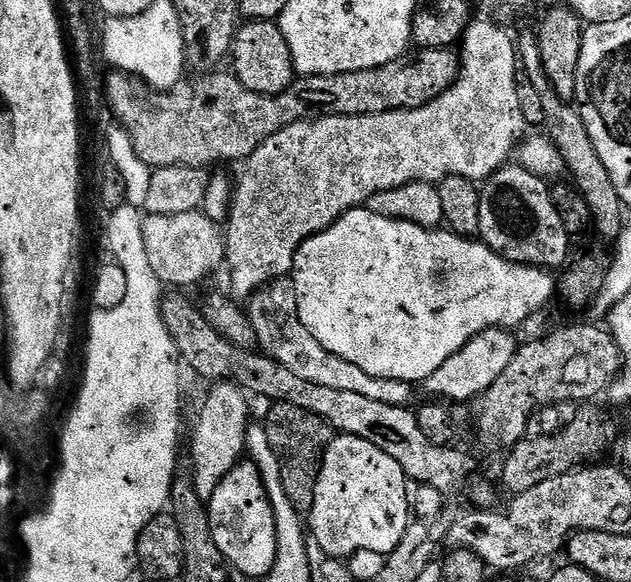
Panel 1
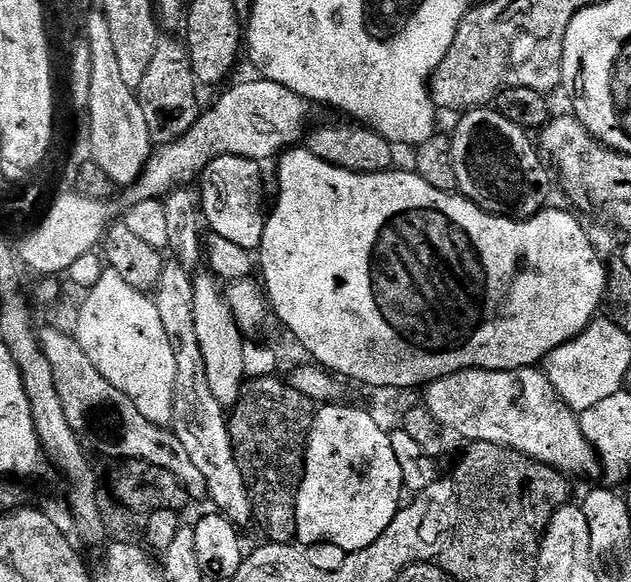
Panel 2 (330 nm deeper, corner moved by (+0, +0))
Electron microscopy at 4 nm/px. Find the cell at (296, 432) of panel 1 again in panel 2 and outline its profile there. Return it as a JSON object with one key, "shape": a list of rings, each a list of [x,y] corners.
{"shape":[[[273,374],[249,379],[240,392],[239,405],[231,409],[227,417],[227,426],[237,469],[241,471],[252,504],[255,523],[260,523],[268,531],[267,539],[271,543],[290,544],[296,540],[296,495],[300,489],[300,477],[304,474],[304,451],[308,448],[314,405],[310,398],[306,398],[306,394],[294,390],[291,382],[279,380],[278,377]]]}

